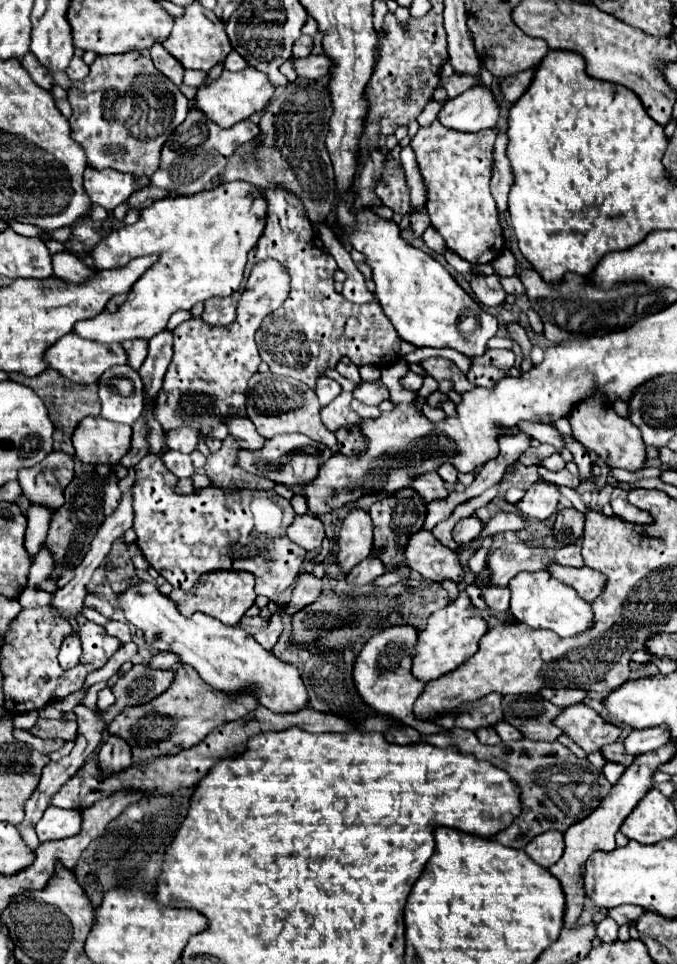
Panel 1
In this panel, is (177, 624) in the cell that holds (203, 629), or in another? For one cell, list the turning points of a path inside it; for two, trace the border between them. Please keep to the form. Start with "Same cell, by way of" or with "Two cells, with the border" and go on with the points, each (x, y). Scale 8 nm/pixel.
Same cell, by way of (190, 629)

